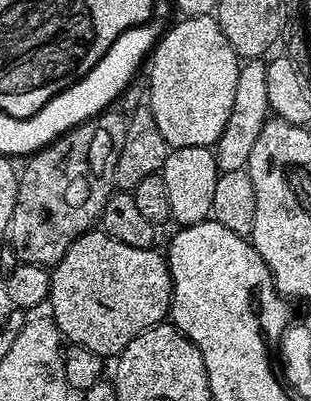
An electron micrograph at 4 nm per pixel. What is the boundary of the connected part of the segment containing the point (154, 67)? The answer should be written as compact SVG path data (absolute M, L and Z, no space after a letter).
M184 17L179 21L183 22L172 30L170 27L159 39L149 58L153 120L157 120L168 147L214 147L221 132L225 132L229 112L233 112L241 59L214 17Z

